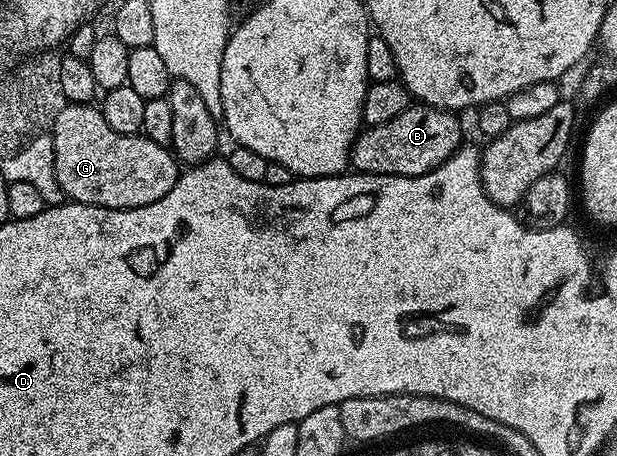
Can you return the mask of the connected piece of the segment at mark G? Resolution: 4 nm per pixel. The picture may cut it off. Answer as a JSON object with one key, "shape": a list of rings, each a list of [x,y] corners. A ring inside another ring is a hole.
{"shape":[[[67,103],[59,111],[51,132],[55,179],[69,201],[108,209],[134,209],[163,199],[175,187],[179,176],[176,156],[150,137],[111,131],[96,104]]]}

